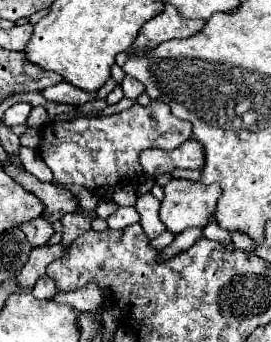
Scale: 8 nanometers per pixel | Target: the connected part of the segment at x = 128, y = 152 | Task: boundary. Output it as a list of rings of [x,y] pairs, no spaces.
[[[152,101],[150,107],[134,103],[130,109],[108,117],[80,117],[72,121],[50,121],[42,127],[40,157],[52,169],[54,181],[60,187],[116,187],[123,181],[136,181],[142,175],[138,165],[138,151],[148,147],[176,149],[190,139],[192,125],[180,121],[170,113],[170,107]]]

